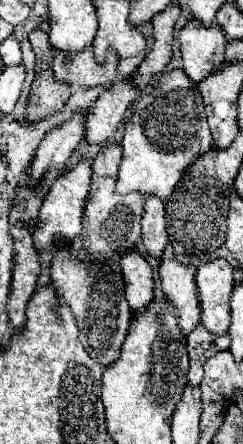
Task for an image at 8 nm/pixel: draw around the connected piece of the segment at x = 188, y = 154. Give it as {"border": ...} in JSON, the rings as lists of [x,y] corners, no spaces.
{"border":[[[182,69],[156,75],[152,87],[140,93],[132,117],[126,121],[122,149],[124,155],[118,171],[116,191],[120,195],[132,191],[144,197],[154,195],[164,203],[172,197],[176,183],[198,159],[198,155],[204,155],[212,149],[212,137],[198,85],[190,83]]]}

